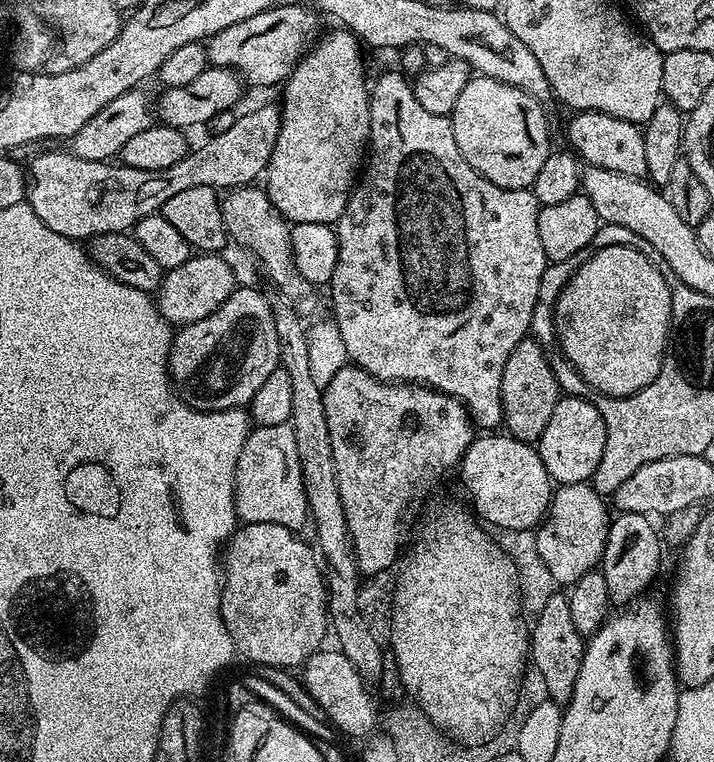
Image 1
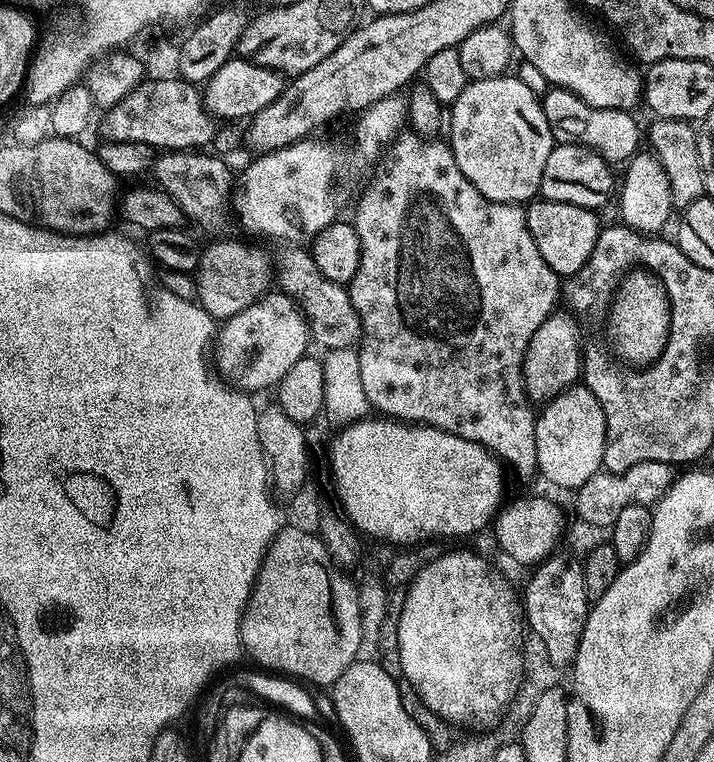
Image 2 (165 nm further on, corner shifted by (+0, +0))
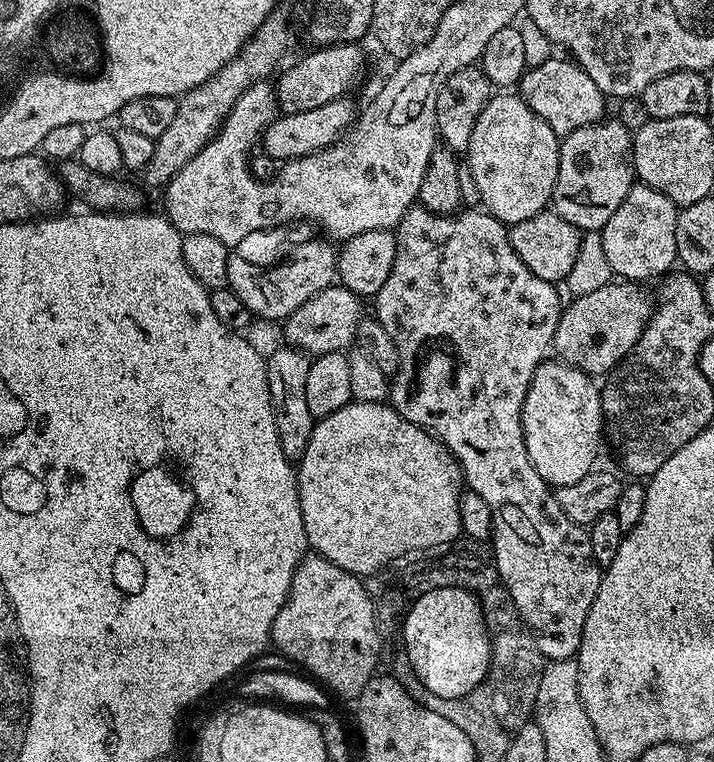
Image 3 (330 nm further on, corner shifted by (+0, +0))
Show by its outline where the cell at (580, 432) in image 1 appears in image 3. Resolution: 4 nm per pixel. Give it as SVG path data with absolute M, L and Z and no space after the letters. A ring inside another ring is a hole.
M559 358L545 359L534 370L534 378L526 390L526 398L520 415L526 454L530 454L530 462L534 462L534 470L542 474L548 485L561 488L578 482L578 478L586 478L588 472L593 471L596 451L602 444L602 429L604 428L604 411L600 405L600 388L593 377L582 370L564 363Z

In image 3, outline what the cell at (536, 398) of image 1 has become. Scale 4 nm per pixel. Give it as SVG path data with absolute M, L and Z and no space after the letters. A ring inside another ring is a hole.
M636 282L600 284L584 292L560 313L558 330L554 330L552 348L564 363L593 378L603 377L628 357L654 311L654 300Z

